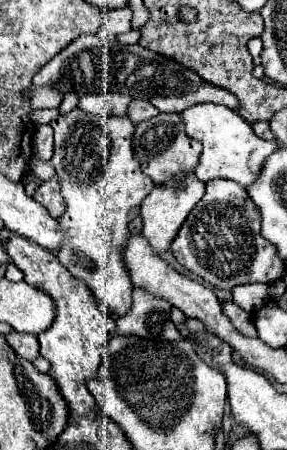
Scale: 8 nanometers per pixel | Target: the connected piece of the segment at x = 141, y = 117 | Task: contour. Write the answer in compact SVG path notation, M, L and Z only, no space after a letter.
M135 99L135 101L131 101L131 105L129 105L129 109L127 109L127 115L129 115L129 119L137 125L137 123L141 123L141 121L145 121L145 119L151 119L151 117L159 115L159 111L157 111L153 105L149 105L149 101Z

